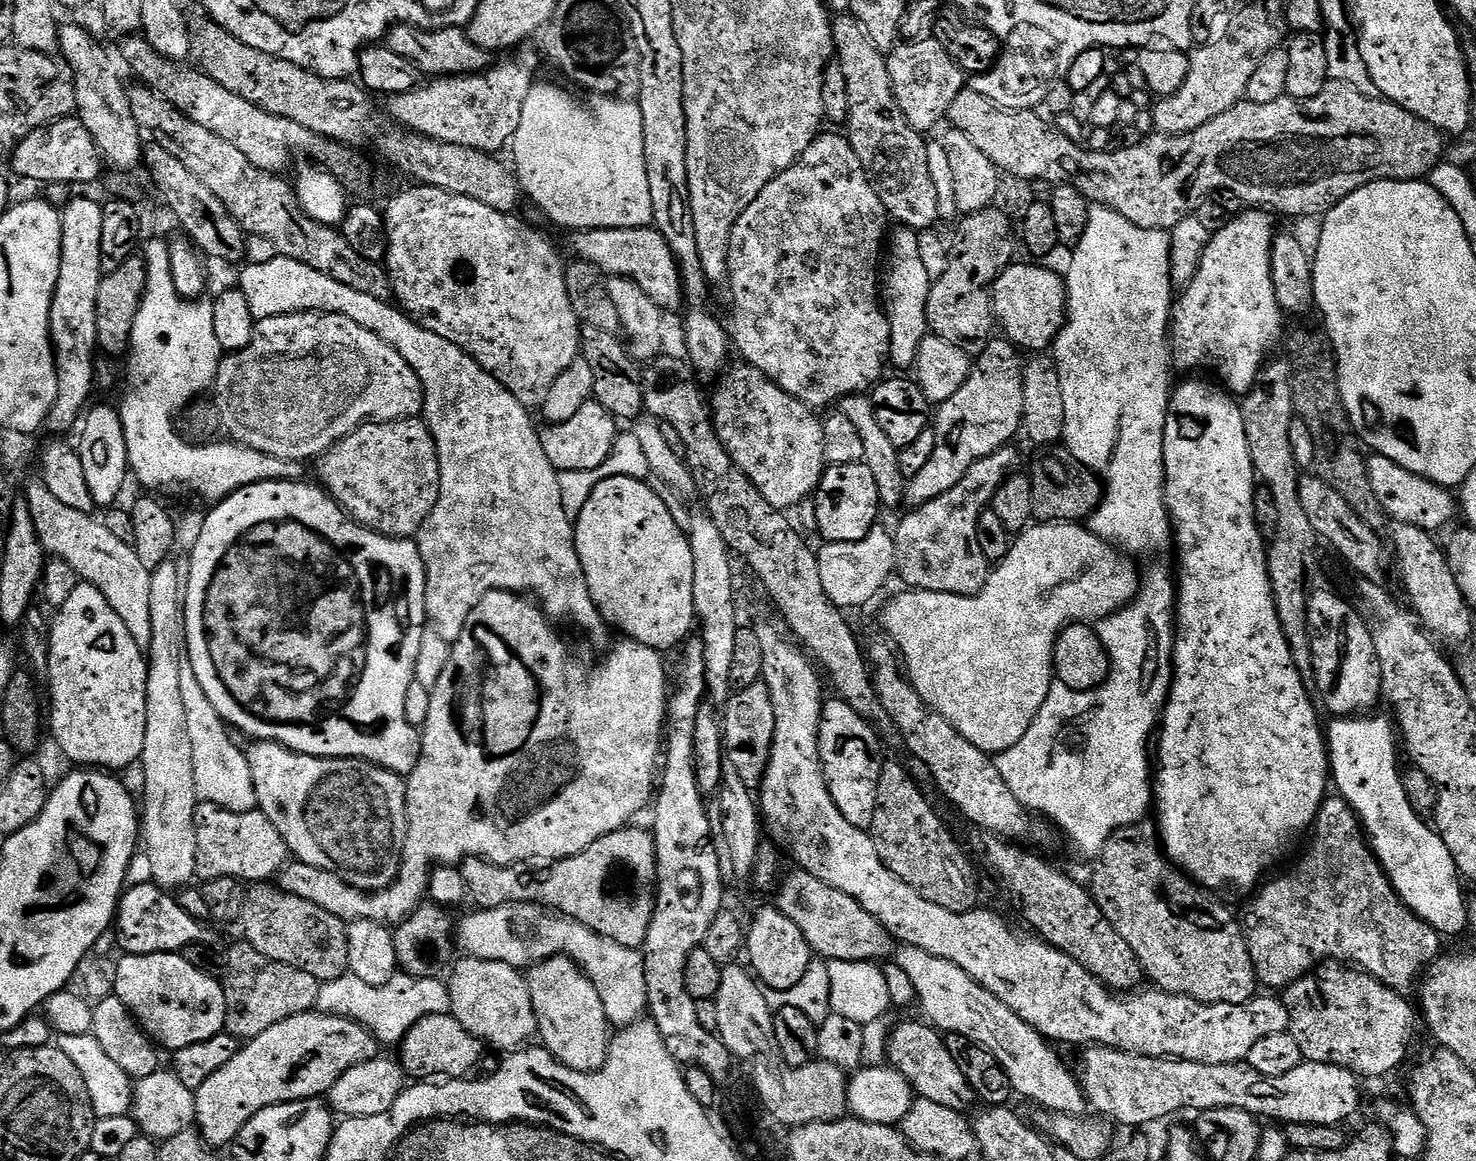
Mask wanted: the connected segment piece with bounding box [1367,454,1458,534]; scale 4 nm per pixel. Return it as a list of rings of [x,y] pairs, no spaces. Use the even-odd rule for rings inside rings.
[[[1375,454],[1367,457],[1368,472],[1371,485],[1374,486],[1375,497],[1381,503],[1382,510],[1388,518],[1391,518],[1398,524],[1409,524],[1416,526],[1433,534],[1439,533],[1439,528],[1444,528],[1451,522],[1455,516],[1458,516],[1458,500],[1456,500],[1451,491],[1441,487],[1440,484],[1430,482],[1426,478],[1422,478],[1418,474],[1410,474],[1410,470],[1406,470],[1402,466],[1398,466],[1398,462],[1390,462],[1390,458],[1378,456]]]

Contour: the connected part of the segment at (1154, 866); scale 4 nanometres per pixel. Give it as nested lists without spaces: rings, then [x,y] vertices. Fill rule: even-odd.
[[[1141,822],[1123,828],[1121,832],[1116,833],[1108,839],[1108,845],[1100,851],[1098,859],[1095,861],[1096,869],[1092,872],[1092,884],[1090,883],[1090,891],[1092,897],[1096,899],[1096,905],[1102,910],[1102,914],[1106,914],[1106,918],[1110,922],[1110,926],[1114,926],[1114,930],[1118,930],[1118,934],[1122,934],[1130,950],[1134,950],[1134,954],[1138,954],[1138,962],[1144,967],[1145,977],[1149,981],[1153,980],[1155,987],[1162,992],[1171,992],[1173,996],[1189,996],[1192,1000],[1197,1000],[1203,1004],[1246,1004],[1253,999],[1258,992],[1258,981],[1256,971],[1252,965],[1250,958],[1250,950],[1248,943],[1244,937],[1244,930],[1239,919],[1232,917],[1232,912],[1220,900],[1215,900],[1211,891],[1205,890],[1197,886],[1191,879],[1185,878],[1174,867],[1171,860],[1164,855],[1161,845],[1157,840],[1158,832],[1155,827],[1152,828],[1148,822]]]

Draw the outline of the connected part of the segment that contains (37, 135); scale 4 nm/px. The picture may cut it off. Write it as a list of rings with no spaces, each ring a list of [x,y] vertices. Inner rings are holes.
[[[65,118],[30,133],[12,152],[11,164],[13,174],[24,180],[47,186],[69,186],[94,183],[100,176],[102,157],[94,138],[90,138],[90,130],[82,126],[79,118]]]

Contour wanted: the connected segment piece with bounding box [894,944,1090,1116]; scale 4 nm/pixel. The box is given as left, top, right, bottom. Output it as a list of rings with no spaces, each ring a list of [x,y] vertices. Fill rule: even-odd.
[[[900,944],[894,952],[894,963],[906,970],[910,982],[914,982],[918,1008],[924,1011],[923,1019],[944,1034],[970,1038],[982,1046],[1006,1070],[1010,1086],[1017,1097],[1025,1096],[1036,1108],[1047,1108],[1050,1112],[1061,1112],[1067,1116],[1084,1116],[1090,1105],[1084,1099],[1084,1089],[1079,1079],[1060,1061],[1053,1045],[1030,1026],[1010,1006],[1006,1006],[990,990],[978,986],[966,970],[918,950],[918,946]]]

